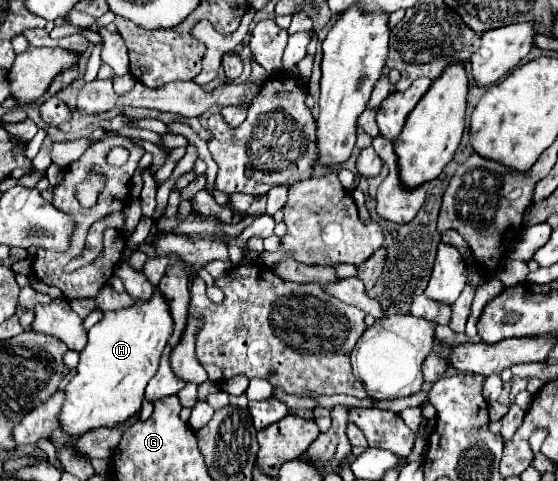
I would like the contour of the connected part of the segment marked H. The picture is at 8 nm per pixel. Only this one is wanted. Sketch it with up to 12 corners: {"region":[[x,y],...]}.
{"region":[[160,292],[104,312],[64,388],[80,438],[136,414],[172,334]]}

